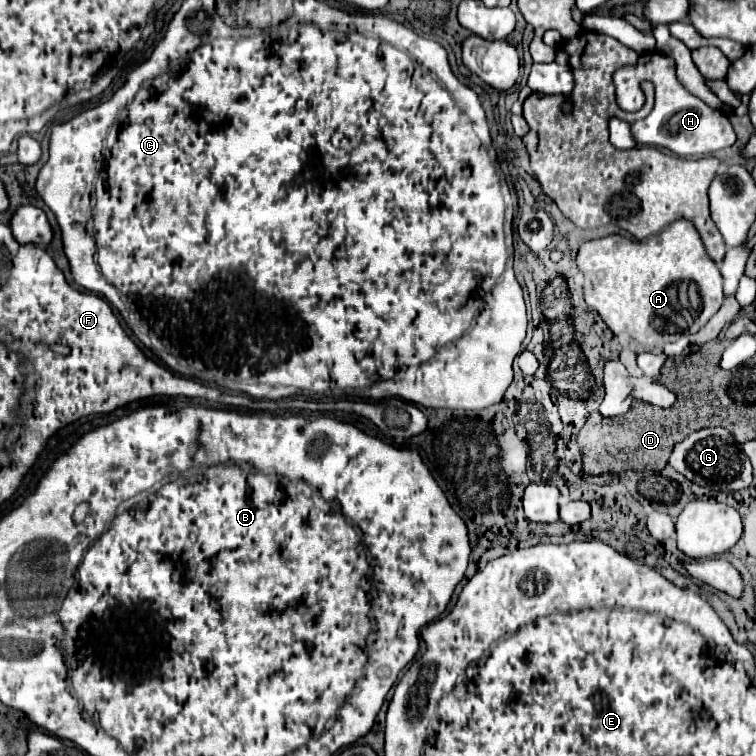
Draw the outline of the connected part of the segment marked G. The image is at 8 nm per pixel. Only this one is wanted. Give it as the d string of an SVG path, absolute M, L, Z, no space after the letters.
M720 426L696 430L688 434L682 442L678 442L670 456L670 466L700 486L716 482L724 484L728 490L742 490L752 482L752 466L748 456L742 452L734 436Z

